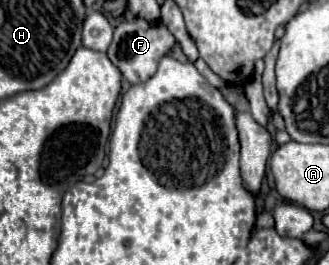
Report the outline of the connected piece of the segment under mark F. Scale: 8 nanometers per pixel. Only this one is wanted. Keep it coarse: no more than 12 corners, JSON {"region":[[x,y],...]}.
{"region":[[123,21],[107,55],[137,85],[175,45],[163,21]]}

